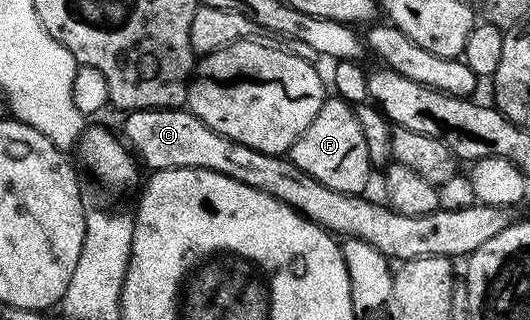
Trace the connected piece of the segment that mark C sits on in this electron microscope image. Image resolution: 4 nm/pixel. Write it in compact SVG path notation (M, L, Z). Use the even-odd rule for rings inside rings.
M146 109L130 111L123 116L119 134L132 154L153 172L170 169L202 169L222 173L242 185L264 191L293 207L306 219L311 219L329 233L340 237L365 239L392 261L446 255L467 257L478 245L486 245L490 237L502 233L513 222L514 215L507 207L491 207L485 203L471 203L466 209L439 209L428 215L402 215L383 202L371 203L363 194L338 193L310 177L292 164L284 155L267 155L250 149L206 125L191 109Z

